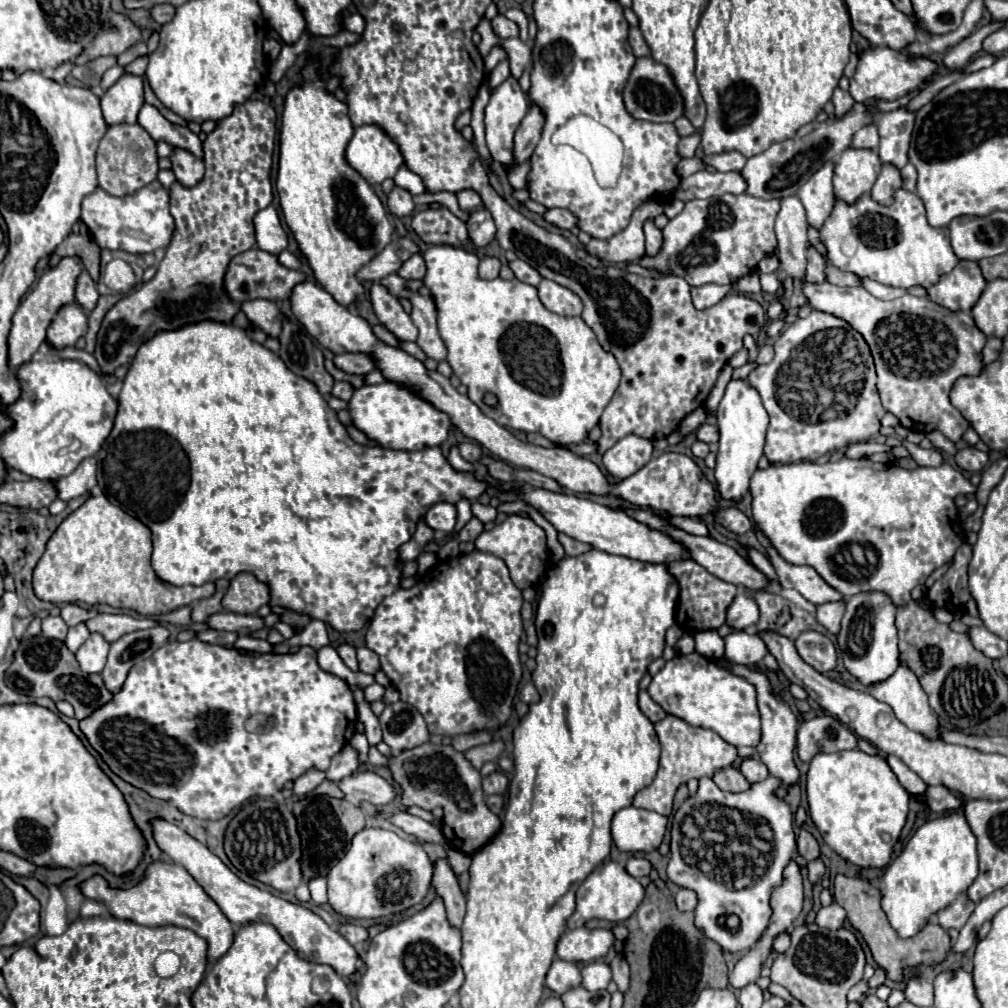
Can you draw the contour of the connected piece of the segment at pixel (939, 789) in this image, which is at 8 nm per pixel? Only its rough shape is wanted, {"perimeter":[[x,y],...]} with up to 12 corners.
{"perimeter":[[928,786],[926,806],[932,814],[964,812],[966,800],[944,786]]}

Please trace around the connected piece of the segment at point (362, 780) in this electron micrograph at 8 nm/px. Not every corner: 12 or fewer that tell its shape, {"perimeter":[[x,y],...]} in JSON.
{"perimeter":[[370,770],[354,772],[338,788],[350,802],[384,806],[394,786]]}

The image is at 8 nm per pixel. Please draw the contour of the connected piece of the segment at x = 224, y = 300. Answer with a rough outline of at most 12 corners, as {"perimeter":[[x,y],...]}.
{"perimeter":[[248,100],[170,188],[154,278],[104,316],[106,374],[156,332],[232,324],[224,288],[272,204],[276,112]]}

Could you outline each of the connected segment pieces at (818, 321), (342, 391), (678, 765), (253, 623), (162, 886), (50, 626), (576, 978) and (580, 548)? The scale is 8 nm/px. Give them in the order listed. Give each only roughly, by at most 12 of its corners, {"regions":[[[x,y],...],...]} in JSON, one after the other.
{"regions":[[[812,310],[748,384],[770,464],[870,440],[886,414],[866,340]],[[336,382],[332,396],[350,400],[354,388],[350,382]],[[674,716],[654,724],[662,746],[634,808],[670,816],[678,786],[712,778],[738,750]],[[218,612],[208,616],[208,628],[236,632],[256,632],[264,620],[248,614]],[[152,862],[130,890],[102,876],[84,896],[116,918],[180,926],[228,952],[234,926],[180,864]],[[60,616],[42,620],[42,634],[50,640],[64,640],[68,632]],[[554,960],[546,986],[558,996],[578,988],[580,968],[574,962]],[[558,534],[558,542],[568,556],[580,556],[592,548],[566,534]]]}

